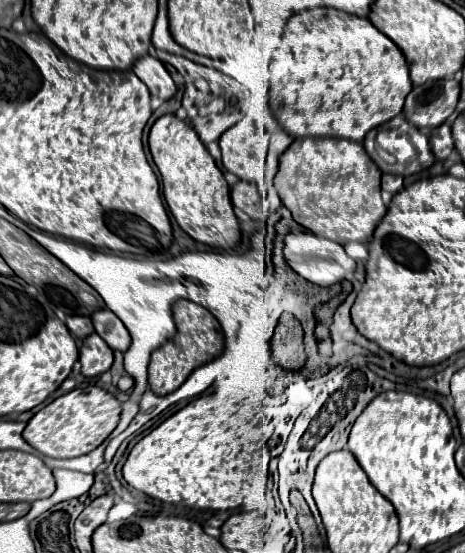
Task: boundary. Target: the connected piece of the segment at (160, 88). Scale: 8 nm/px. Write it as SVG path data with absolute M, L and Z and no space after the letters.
M145 55L139 61L135 61L133 73L147 85L147 89L151 93L151 108L153 111L158 109L167 99L171 99L177 91L171 75L163 67L163 63L159 63L151 55Z

